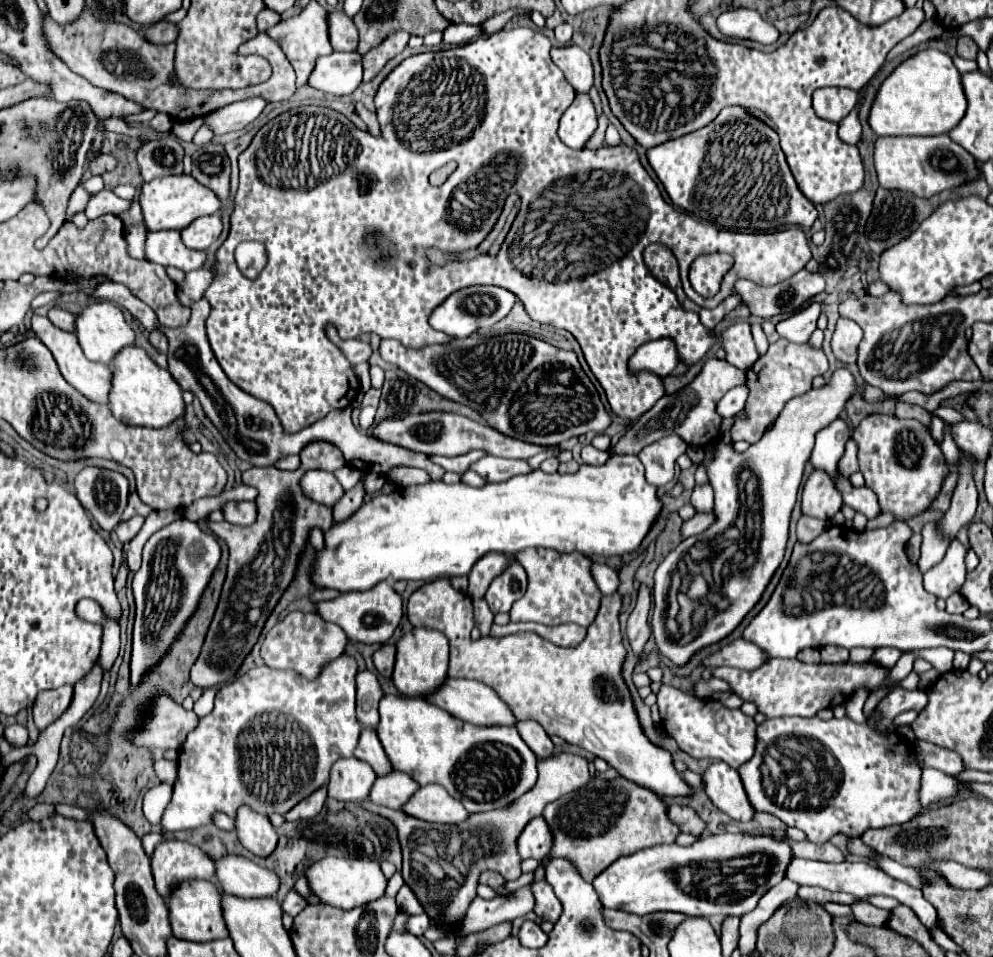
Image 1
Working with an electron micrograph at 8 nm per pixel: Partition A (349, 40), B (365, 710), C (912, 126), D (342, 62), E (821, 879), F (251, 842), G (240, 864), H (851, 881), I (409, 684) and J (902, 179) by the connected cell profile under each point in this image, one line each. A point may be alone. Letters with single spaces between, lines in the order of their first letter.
A
B
C
D
E H
F
G
I
J

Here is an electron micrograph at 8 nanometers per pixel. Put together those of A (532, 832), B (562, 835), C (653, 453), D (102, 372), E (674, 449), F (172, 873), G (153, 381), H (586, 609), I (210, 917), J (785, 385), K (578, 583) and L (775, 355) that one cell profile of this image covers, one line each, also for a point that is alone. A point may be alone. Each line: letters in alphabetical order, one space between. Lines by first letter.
A
B
C E
D
F
G
H K
I
J L

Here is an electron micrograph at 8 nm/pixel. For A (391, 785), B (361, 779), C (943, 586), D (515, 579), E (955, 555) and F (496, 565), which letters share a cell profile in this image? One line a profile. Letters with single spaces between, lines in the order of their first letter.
A
B
C E
D
F

